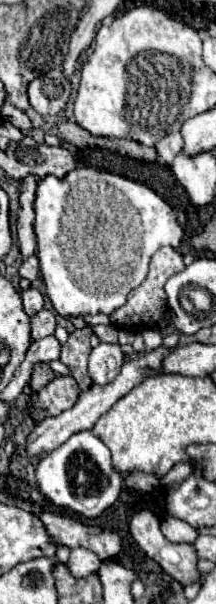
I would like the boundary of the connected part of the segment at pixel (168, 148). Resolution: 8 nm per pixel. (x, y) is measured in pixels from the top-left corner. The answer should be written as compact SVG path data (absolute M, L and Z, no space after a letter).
M169 132L165 138L161 138L159 142L157 142L157 152L159 152L159 156L167 162L167 164L171 164L171 160L183 150L183 136L181 136L181 132Z

